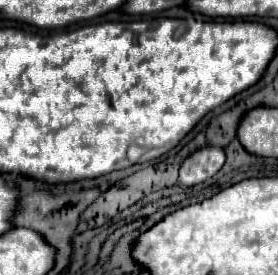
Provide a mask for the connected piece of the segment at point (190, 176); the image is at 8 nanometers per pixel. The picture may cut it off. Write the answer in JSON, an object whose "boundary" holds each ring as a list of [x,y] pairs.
{"boundary":[[[205,145],[193,155],[189,155],[179,169],[179,183],[181,185],[197,185],[205,179],[211,179],[225,163],[225,149],[215,145]]]}

